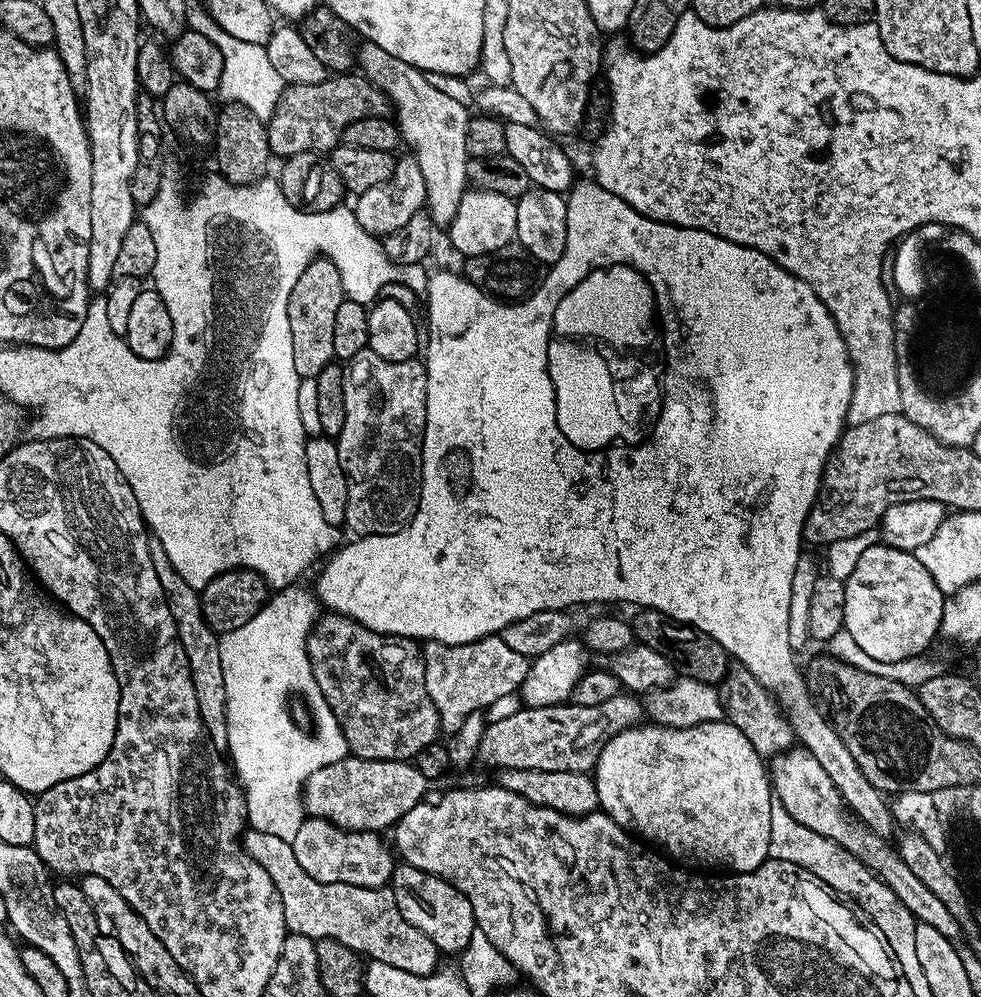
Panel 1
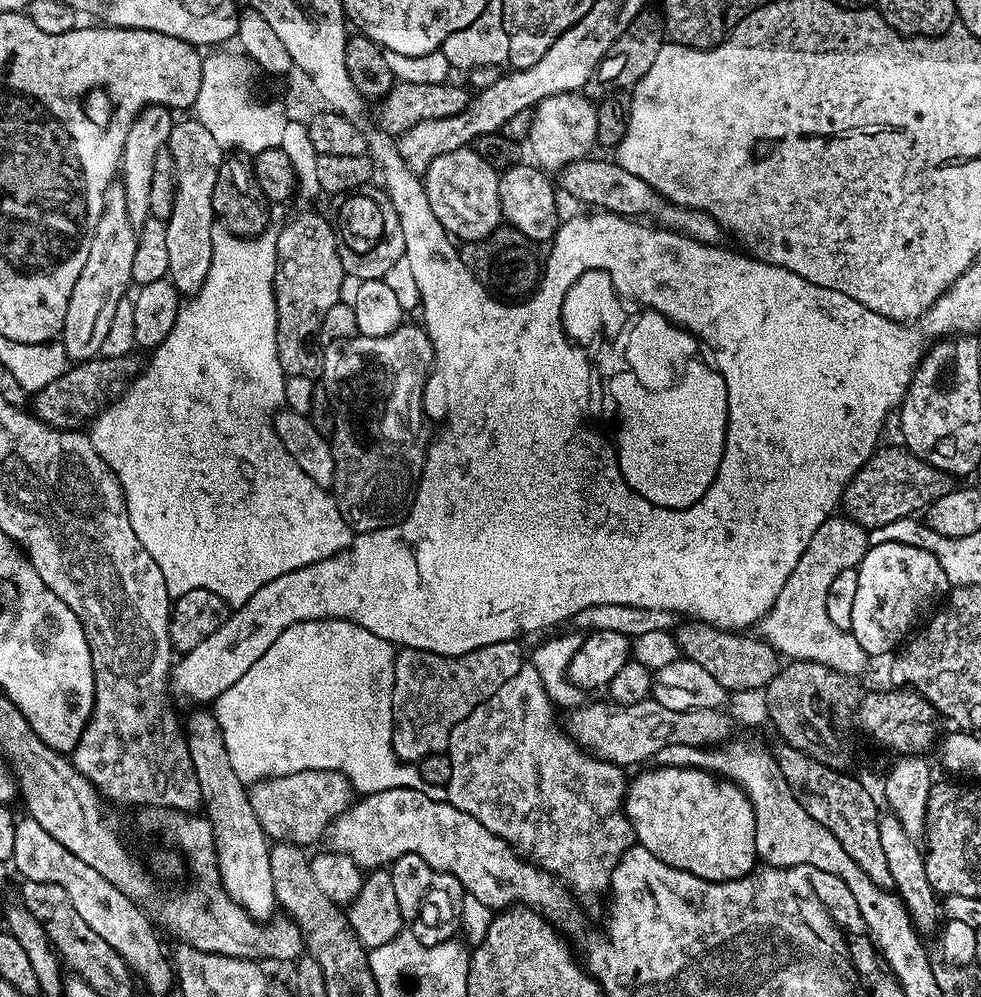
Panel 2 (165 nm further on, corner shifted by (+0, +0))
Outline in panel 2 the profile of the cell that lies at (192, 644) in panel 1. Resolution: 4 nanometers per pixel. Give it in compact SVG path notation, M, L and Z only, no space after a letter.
M192 710L186 720L186 739L190 750L190 762L194 762L194 774L200 787L200 803L203 815L210 825L212 842L216 849L216 868L220 871L220 884L224 893L240 908L245 908L253 920L267 921L277 909L274 884L271 882L269 837L265 836L254 810L248 801L249 789L244 781L234 774L234 766L230 766L230 756L226 754L226 744L218 726L215 715L208 710Z

